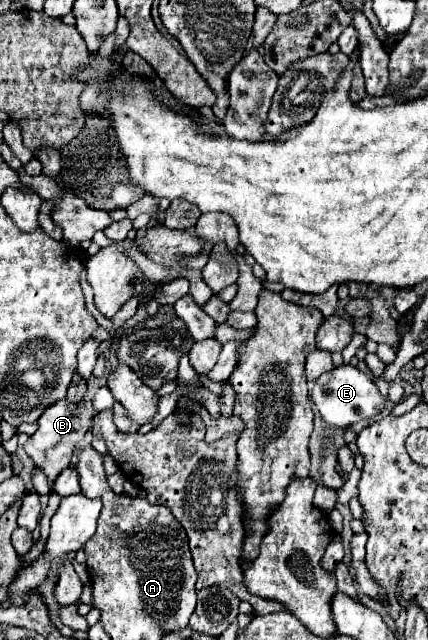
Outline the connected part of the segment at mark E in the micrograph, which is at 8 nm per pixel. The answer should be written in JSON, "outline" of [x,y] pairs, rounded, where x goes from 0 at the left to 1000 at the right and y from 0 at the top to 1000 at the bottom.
{"outline":[[[799,570],[790,577],[776,577],[771,583],[752,586],[729,605],[729,627],[743,636],[752,655],[780,667],[832,664],[836,658],[888,648],[902,639],[888,608],[874,602],[874,595],[822,570]]]}

